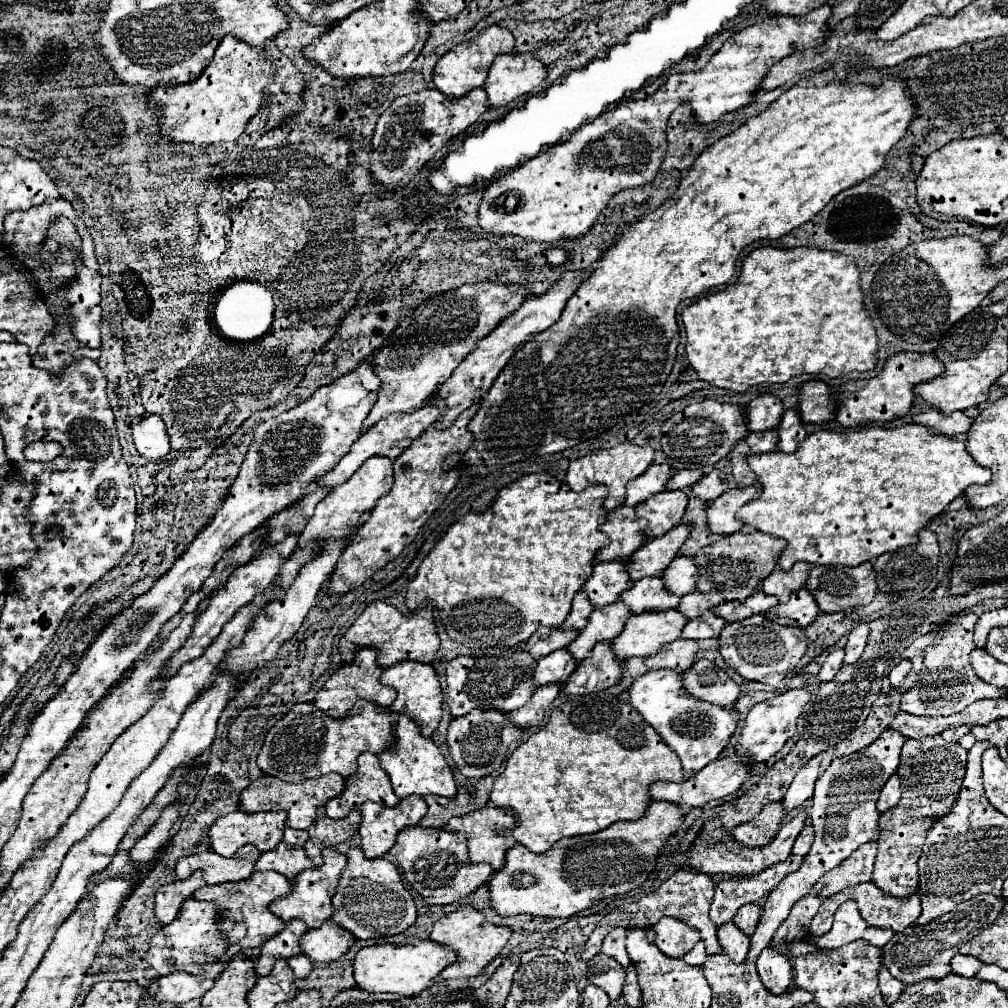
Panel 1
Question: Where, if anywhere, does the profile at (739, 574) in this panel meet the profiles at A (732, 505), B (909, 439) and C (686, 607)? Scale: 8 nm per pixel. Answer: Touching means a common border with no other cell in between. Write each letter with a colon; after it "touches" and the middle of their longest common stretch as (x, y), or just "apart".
A: touches (730, 533)
B: touches (779, 538)
C: touches (712, 593)

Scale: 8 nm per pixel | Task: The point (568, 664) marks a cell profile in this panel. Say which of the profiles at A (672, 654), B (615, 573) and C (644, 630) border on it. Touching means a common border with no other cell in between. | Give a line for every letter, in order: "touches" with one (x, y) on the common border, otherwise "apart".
A: apart
B: apart
C: apart

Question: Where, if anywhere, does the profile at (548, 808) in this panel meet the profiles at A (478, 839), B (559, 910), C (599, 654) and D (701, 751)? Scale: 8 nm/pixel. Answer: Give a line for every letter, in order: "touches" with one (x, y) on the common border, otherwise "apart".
A: touches (508, 834)
B: touches (583, 834)
C: touches (585, 693)
D: touches (660, 736)

